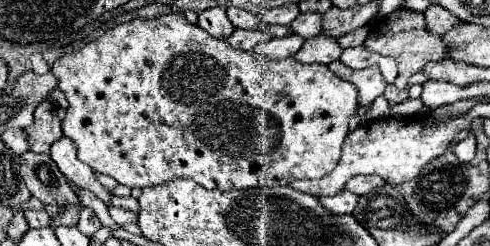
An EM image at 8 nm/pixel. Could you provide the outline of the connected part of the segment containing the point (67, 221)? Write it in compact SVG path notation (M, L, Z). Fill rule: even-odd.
M69 205L69 207L63 207L63 213L57 215L57 217L53 217L51 227L55 229L55 227L59 227L59 225L77 225L79 211L81 211L81 207L71 207L71 205Z

